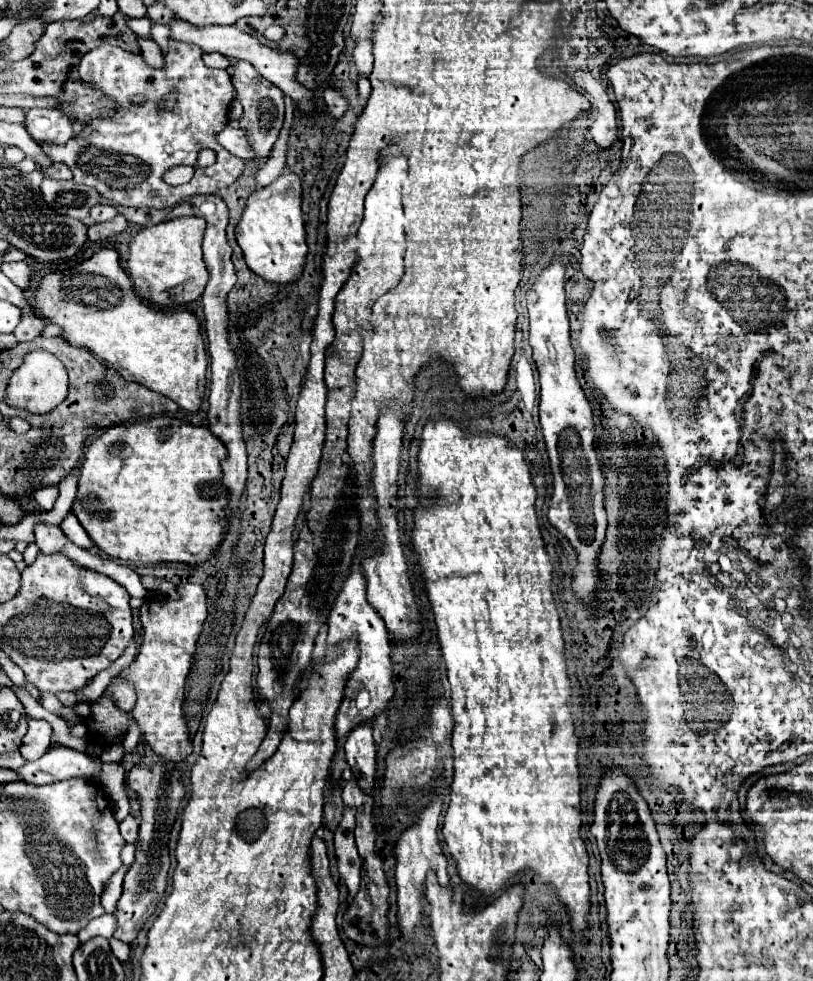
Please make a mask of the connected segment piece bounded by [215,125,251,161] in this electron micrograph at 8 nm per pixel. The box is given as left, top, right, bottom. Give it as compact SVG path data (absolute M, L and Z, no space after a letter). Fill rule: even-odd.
M225 127L223 131L219 131L217 135L215 135L215 139L227 149L227 151L231 151L235 157L239 157L239 159L243 159L243 161L247 161L247 159L251 159L251 149L249 149L249 145L247 145L247 141L245 141L245 131L243 129L235 129L235 127Z

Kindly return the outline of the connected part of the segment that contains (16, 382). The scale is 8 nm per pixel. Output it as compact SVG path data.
M33 351L25 357L23 365L13 373L7 387L7 403L13 407L23 407L31 413L47 413L67 397L67 385L67 371L59 363L59 359L55 359L47 351Z

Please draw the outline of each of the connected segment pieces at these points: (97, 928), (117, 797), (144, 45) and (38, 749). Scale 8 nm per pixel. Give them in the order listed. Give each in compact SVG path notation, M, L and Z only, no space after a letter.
M105 913L105 915L97 917L97 919L91 919L89 925L87 925L83 931L77 933L77 937L81 939L81 943L89 941L89 939L95 937L95 935L101 935L101 937L107 937L107 939L109 939L109 937L113 935L115 927L117 927L115 913Z
M103 763L103 787L113 799L113 815L121 823L129 815L129 799L125 793L125 767L121 763Z
M139 39L139 45L141 45L141 57L145 59L145 63L153 69L163 69L165 67L165 59L161 55L159 49L151 47L151 41L147 39Z
M29 719L29 731L27 731L27 735L23 739L23 745L19 749L21 755L27 761L39 759L51 747L51 735L53 735L53 729L51 729L49 721Z

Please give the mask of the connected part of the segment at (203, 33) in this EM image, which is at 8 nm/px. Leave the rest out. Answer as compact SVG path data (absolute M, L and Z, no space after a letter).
M173 19L169 21L169 39L171 41L177 41L177 43L191 43L191 45L197 45L203 53L221 53L223 57L227 57L229 61L249 61L259 75L263 75L267 81L271 81L273 85L277 85L285 95L289 95L303 111L311 111L313 109L313 93L305 91L305 87L299 87L295 83L295 57L287 51L279 51L277 47L267 47L267 45L261 45L255 37L239 31L235 25L223 25L223 27L195 27L191 23L183 23L179 19Z

